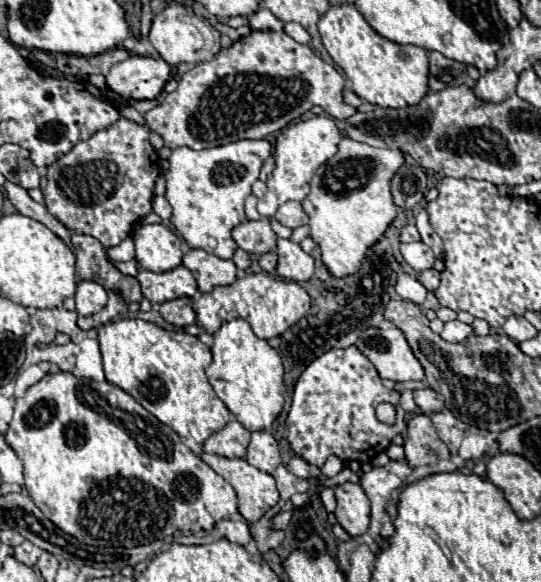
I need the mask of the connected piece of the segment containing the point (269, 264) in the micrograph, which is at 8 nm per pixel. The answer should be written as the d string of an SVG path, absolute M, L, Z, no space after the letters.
M276 252L262 254L262 258L260 258L260 266L262 266L262 270L266 270L268 274L274 274L274 272L276 272L276 262L278 262Z

